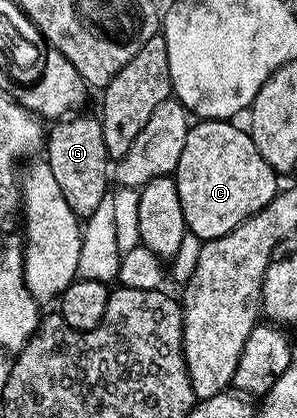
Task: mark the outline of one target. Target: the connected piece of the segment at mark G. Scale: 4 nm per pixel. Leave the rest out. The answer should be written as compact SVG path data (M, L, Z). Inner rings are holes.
M69 115L57 120L53 129L49 128L46 133L46 149L48 153L46 160L50 163L50 171L54 171L54 179L58 182L59 189L66 199L66 204L70 206L70 211L81 219L87 219L94 215L98 203L102 203L104 196L110 193L110 158L106 151L106 139L102 139L102 127L100 126L99 116L80 117L84 115Z

